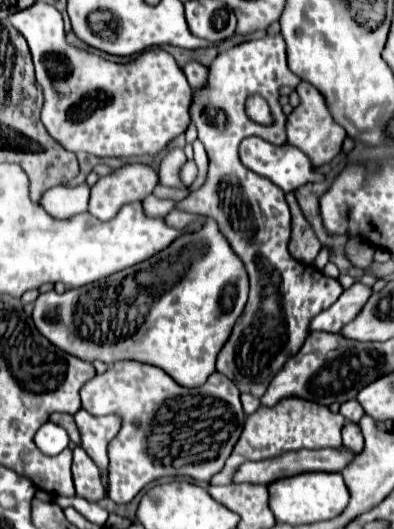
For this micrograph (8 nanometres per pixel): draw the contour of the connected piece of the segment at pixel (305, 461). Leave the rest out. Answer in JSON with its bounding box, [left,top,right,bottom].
[232,449,354,485]

